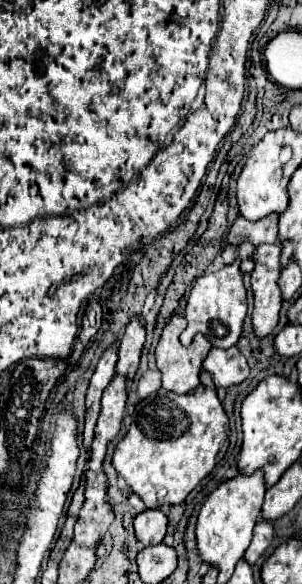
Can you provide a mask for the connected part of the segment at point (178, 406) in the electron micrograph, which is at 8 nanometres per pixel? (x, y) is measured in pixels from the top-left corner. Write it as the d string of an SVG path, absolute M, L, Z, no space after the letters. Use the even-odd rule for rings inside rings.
M202 371L200 385L186 395L158 389L142 399L136 409L130 429L116 445L112 465L148 509L158 509L164 503L182 503L186 495L214 469L228 437L228 415L216 397L212 377Z

